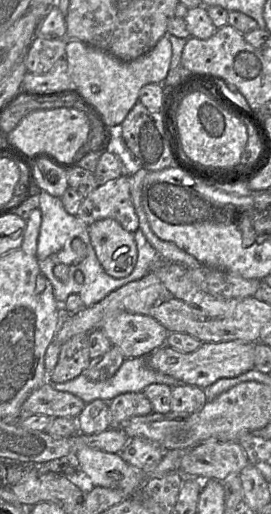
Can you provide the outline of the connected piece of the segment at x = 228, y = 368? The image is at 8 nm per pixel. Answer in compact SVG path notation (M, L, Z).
M242 341L205 342L192 353L182 353L163 345L145 357L151 369L169 375L180 383L206 388L221 378L237 377L254 369L254 348L255 343Z

